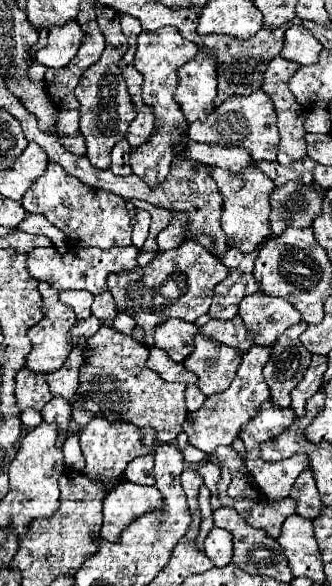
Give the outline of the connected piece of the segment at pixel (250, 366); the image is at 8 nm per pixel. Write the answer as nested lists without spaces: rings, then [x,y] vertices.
[[[252,346],[242,356],[242,364],[240,364],[238,374],[236,374],[234,382],[230,384],[230,388],[220,392],[220,394],[208,396],[206,402],[202,404],[202,408],[192,412],[186,418],[182,428],[188,434],[188,442],[192,446],[196,446],[198,450],[202,450],[206,454],[212,454],[218,446],[228,446],[234,440],[234,436],[240,432],[240,428],[254,418],[260,404],[270,400],[270,388],[268,388],[268,384],[266,384],[266,380],[262,376],[262,370],[264,370],[264,366],[268,362],[268,356],[270,356],[270,348]]]

